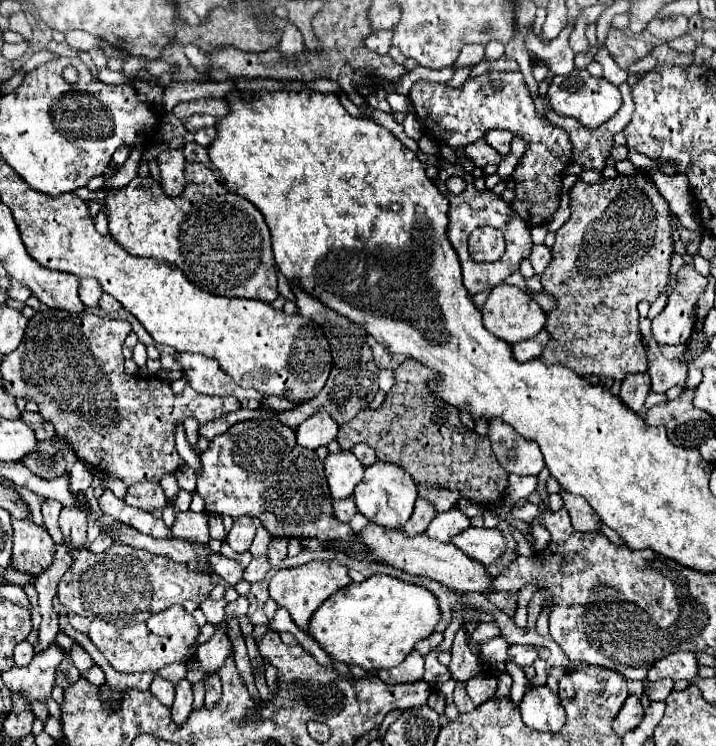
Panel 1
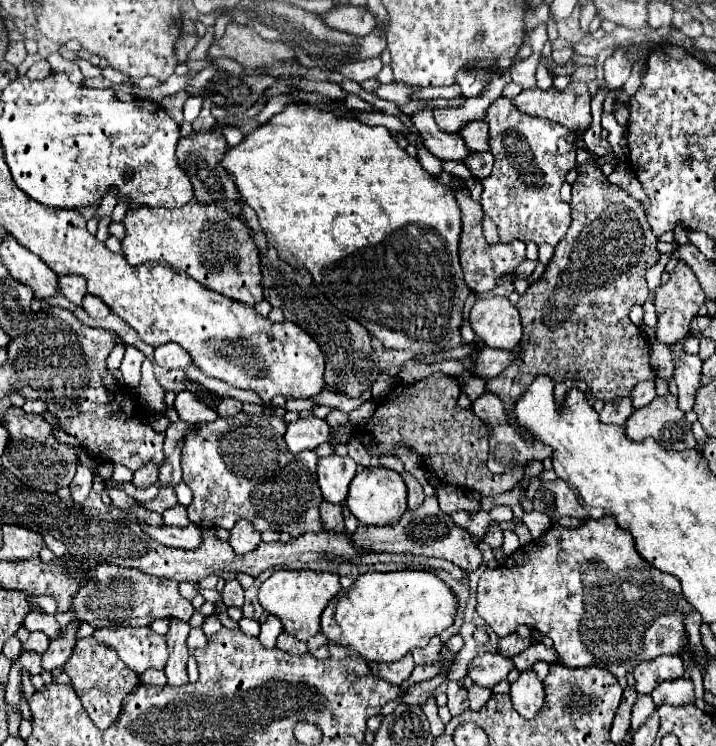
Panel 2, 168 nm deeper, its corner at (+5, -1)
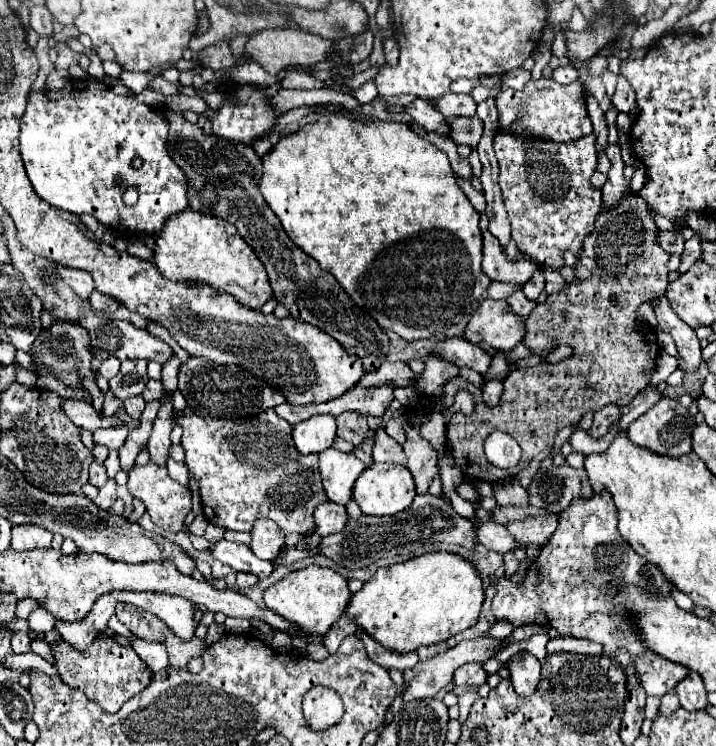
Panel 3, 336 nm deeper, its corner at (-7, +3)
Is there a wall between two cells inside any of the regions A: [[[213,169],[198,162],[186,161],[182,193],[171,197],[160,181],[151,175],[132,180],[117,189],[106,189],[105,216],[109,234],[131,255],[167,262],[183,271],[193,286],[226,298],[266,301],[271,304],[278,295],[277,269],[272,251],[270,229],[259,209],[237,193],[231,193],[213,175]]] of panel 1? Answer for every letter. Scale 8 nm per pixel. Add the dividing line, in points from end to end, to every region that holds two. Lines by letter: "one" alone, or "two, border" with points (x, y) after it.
A: one

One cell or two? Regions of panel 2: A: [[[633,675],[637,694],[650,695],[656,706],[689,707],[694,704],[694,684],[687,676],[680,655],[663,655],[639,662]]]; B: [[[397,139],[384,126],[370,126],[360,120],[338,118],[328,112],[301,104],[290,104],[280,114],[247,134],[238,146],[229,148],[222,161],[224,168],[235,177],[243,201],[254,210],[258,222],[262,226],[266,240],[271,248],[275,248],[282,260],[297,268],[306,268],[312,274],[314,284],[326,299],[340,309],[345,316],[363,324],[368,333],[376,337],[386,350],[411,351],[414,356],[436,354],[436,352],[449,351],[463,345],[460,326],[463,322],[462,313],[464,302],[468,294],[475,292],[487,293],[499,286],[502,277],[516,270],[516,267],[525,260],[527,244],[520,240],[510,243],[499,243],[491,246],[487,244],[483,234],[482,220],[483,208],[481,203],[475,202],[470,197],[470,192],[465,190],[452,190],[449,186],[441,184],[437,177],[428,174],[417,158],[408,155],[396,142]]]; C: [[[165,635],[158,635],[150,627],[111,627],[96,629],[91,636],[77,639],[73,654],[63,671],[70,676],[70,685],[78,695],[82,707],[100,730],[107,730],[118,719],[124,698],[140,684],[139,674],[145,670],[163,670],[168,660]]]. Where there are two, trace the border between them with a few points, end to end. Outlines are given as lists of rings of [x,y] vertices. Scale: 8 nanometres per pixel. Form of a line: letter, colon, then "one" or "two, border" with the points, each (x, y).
A: two, border (686, 676), (666, 679), (648, 694)
B: two, border (453, 191), (461, 216), (458, 260), (462, 277), (471, 291)
C: two, border (92, 637), (110, 647), (138, 675)

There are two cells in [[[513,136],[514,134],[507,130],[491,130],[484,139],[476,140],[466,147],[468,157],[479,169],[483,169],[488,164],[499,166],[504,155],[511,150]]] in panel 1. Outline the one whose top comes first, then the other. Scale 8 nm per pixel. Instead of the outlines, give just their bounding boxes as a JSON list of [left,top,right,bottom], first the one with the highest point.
[[485,130,514,155],[466,138,504,169]]

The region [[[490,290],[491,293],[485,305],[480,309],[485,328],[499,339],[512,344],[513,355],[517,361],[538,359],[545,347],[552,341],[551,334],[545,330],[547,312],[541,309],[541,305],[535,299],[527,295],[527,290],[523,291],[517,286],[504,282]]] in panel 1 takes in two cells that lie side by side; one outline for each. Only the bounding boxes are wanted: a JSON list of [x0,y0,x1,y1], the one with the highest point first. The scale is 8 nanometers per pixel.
[[480,282,547,344],[512,331,552,362]]

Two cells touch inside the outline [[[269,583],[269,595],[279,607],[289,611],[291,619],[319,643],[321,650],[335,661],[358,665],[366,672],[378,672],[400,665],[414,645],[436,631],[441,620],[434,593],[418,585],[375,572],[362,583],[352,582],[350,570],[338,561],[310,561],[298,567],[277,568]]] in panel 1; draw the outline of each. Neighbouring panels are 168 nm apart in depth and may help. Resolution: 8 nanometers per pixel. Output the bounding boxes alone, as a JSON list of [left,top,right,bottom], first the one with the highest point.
[[268,560,352,632],[308,572,441,672]]

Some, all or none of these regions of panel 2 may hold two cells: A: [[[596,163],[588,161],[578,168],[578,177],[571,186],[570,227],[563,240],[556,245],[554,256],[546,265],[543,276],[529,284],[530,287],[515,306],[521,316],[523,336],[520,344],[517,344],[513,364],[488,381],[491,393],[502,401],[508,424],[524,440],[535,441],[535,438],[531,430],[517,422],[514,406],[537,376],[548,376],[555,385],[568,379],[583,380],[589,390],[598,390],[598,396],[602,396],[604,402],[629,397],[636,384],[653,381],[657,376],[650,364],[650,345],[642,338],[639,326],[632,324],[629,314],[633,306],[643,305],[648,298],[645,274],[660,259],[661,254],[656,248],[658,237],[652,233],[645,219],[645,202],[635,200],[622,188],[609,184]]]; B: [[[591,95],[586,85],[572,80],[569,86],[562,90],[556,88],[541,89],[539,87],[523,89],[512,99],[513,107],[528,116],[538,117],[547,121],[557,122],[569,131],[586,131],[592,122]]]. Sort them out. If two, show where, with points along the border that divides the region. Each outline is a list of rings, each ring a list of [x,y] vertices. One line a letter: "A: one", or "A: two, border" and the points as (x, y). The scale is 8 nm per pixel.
A: one
B: one

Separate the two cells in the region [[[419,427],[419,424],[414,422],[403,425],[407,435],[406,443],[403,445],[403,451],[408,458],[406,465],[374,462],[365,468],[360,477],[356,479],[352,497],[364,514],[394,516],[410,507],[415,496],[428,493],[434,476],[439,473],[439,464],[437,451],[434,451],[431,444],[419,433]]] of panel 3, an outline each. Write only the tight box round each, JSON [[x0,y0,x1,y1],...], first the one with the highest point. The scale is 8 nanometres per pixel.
[[403,423,439,495],[352,462,417,516]]

